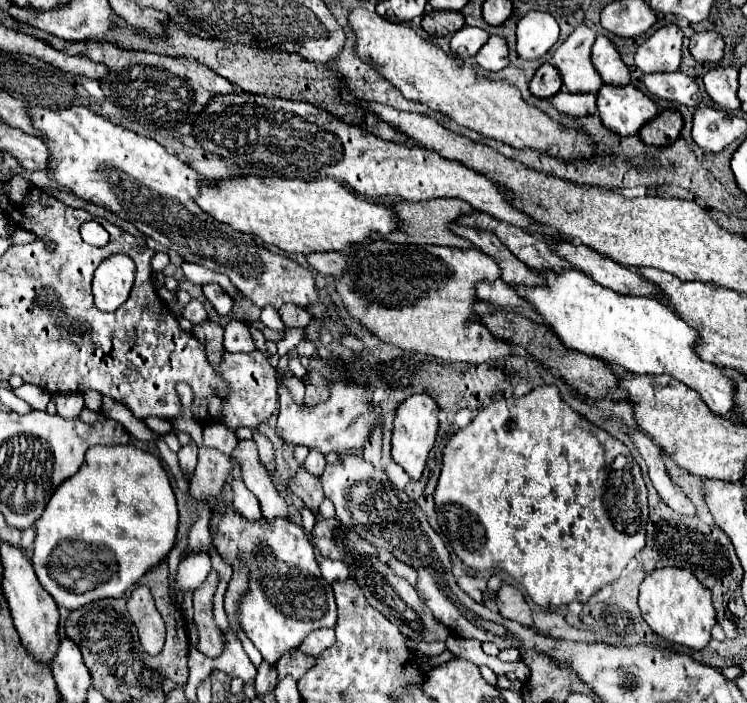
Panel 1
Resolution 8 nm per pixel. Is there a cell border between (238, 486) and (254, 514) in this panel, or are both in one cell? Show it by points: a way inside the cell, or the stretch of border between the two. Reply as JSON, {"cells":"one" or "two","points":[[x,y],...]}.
{"cells":"one","points":[[243,500]]}

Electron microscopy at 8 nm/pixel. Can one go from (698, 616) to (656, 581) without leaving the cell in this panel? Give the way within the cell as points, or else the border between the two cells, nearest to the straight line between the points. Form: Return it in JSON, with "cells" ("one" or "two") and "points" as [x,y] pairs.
{"cells":"one","points":[[682,607]]}

